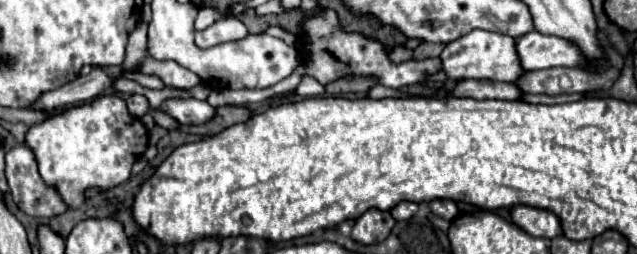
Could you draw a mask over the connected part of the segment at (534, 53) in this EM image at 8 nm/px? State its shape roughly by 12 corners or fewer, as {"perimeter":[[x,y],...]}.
{"perimeter":[[530,31],[516,39],[526,71],[588,65],[576,45]]}

